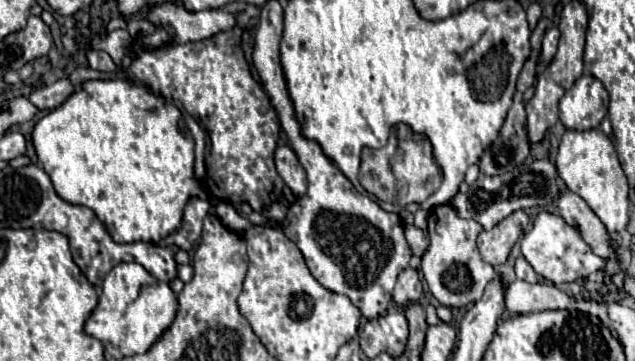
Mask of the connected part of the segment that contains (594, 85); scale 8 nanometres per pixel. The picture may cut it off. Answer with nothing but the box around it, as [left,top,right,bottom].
[560,73,608,129]

